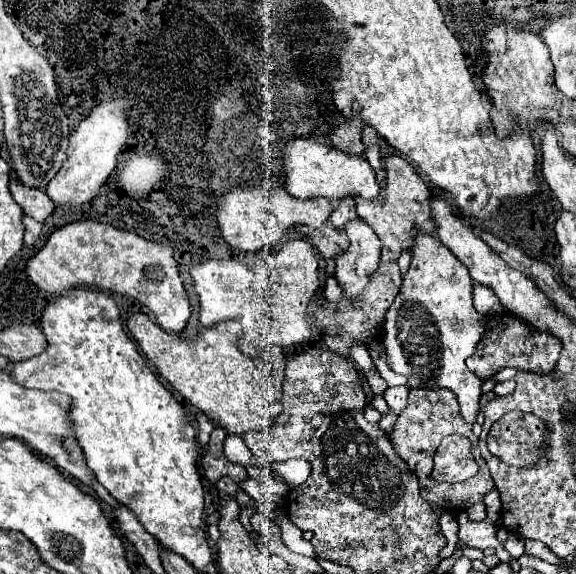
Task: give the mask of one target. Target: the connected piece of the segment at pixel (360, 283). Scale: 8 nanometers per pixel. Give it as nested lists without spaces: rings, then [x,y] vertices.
[[[351,221],[345,229],[351,245],[349,249],[335,259],[337,271],[335,277],[343,287],[343,295],[359,305],[359,295],[369,283],[371,275],[377,271],[381,261],[381,241],[373,233],[373,229],[363,221]]]

